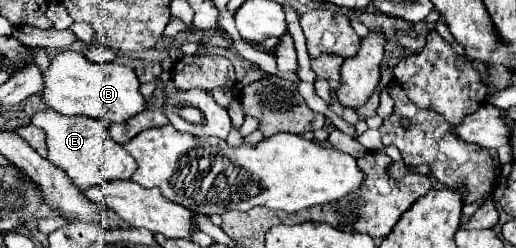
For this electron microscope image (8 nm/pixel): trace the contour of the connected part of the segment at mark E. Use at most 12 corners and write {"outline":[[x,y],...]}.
{"outline":[[41,110],[49,160],[79,190],[131,180],[109,122]]}

